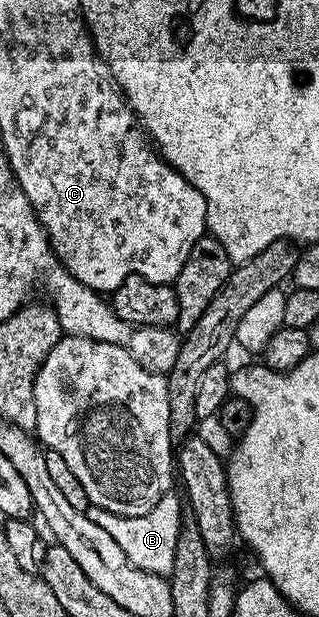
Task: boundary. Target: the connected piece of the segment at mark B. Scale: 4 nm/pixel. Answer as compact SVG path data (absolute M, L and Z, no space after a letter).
M173 492L165 494L163 500L159 500L159 504L155 504L155 508L151 508L151 512L147 512L147 516L123 517L94 505L90 505L85 513L89 520L99 524L115 540L116 544L123 548L130 560L139 569L169 576L173 573L175 546L179 540L183 521L183 515L181 515L183 502L182 499L180 502L175 495L176 493Z

